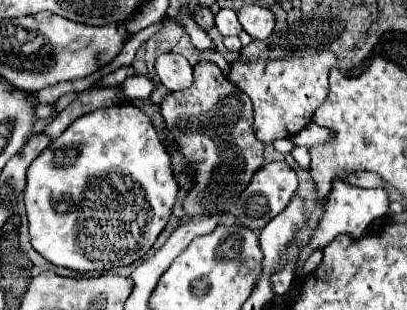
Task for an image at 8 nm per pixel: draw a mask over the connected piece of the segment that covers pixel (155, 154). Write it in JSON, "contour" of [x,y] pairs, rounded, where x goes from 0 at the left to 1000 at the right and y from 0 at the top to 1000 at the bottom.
{"contour":[[[317,329],[233,355],[189,381],[66,548],[61,665],[76,787],[125,852],[194,877],[263,877],[312,858],[346,839],[376,794],[420,697],[430,632],[435,587],[425,574],[415,497],[391,458],[371,387]]]}

